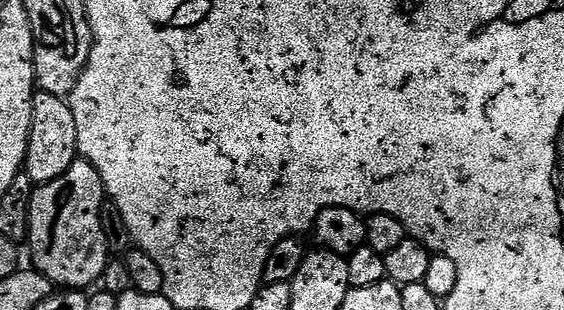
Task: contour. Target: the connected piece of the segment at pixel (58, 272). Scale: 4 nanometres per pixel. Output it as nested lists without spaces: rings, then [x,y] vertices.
[[[82,160],[73,163],[65,176],[42,183],[32,193],[29,235],[31,258],[35,261],[32,263],[56,287],[81,290],[94,287],[102,279],[109,261],[105,232],[101,232],[104,205],[101,176],[93,164]]]

